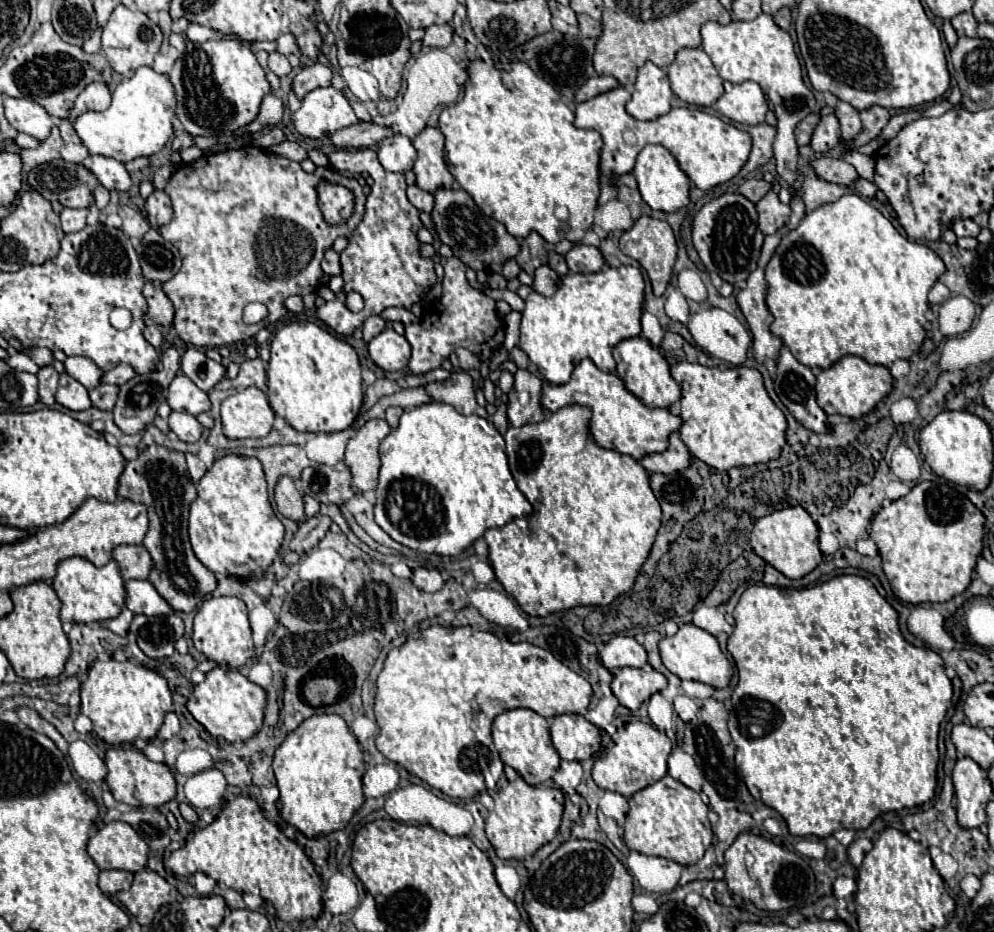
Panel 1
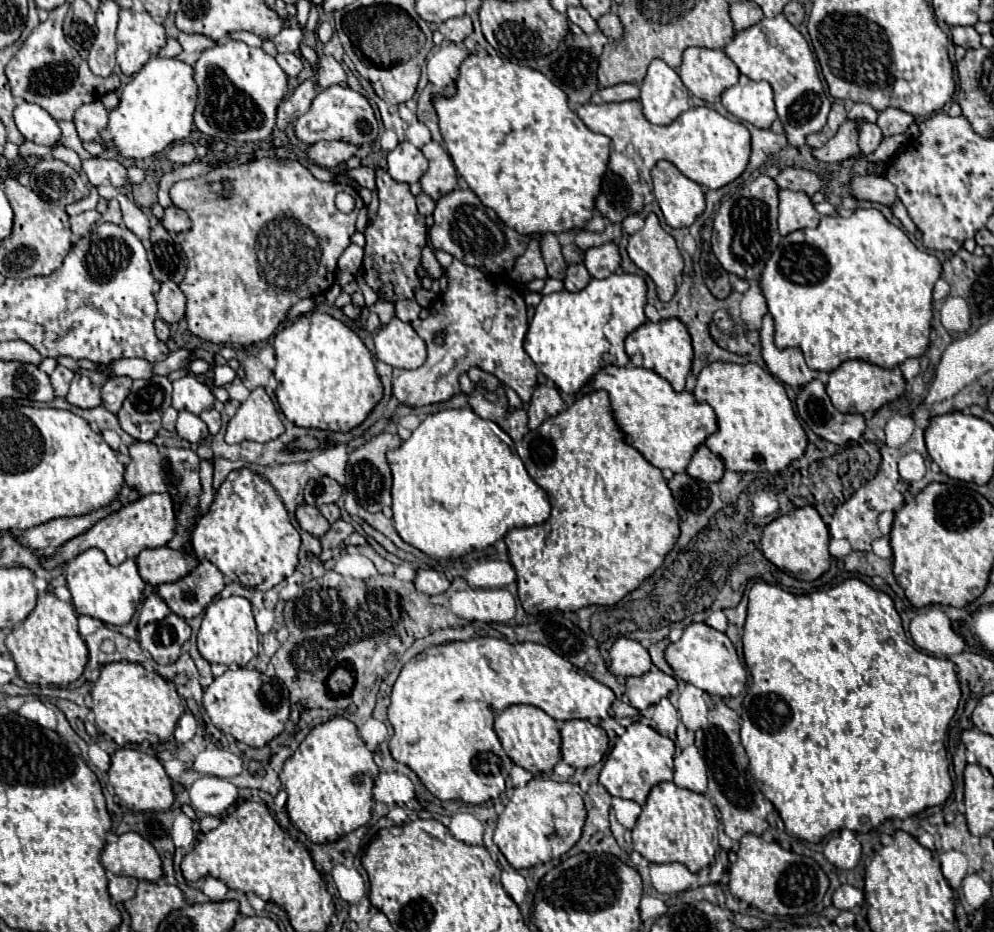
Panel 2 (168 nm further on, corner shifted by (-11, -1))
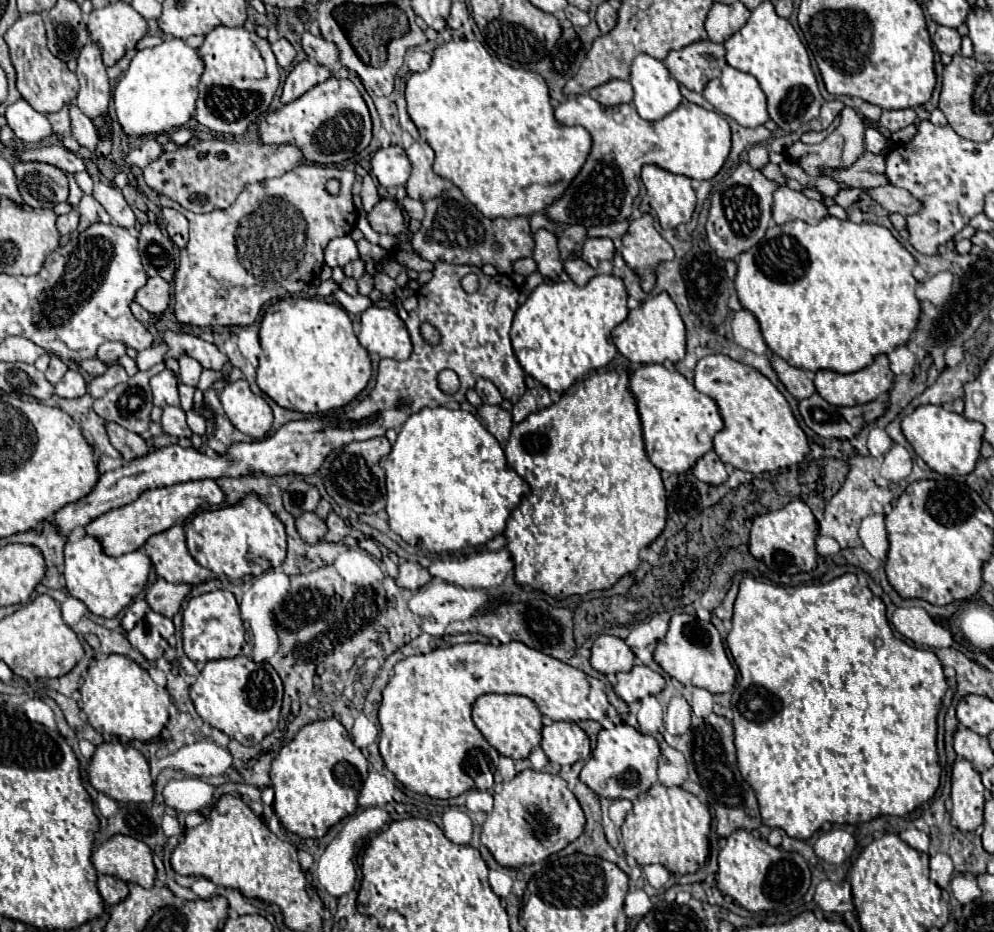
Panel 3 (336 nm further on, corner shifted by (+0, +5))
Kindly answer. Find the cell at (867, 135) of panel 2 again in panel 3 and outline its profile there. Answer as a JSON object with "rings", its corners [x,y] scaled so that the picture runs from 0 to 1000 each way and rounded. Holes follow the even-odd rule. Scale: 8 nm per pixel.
{"rings":[[[872,136],[870,138],[870,160],[876,162],[876,164],[886,164],[892,156],[892,149],[882,141],[882,138],[876,138]]]}

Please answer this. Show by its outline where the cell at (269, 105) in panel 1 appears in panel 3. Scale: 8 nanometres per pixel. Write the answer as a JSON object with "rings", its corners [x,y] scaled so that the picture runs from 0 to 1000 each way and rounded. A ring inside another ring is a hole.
{"rings":[[[303,65],[295,72],[295,76],[289,80],[289,87],[285,91],[285,102],[283,102],[283,111],[289,113],[297,106],[301,106],[305,100],[309,100],[313,93],[317,93],[319,89],[325,89],[331,83],[331,74],[319,68],[311,68],[311,65]]]}

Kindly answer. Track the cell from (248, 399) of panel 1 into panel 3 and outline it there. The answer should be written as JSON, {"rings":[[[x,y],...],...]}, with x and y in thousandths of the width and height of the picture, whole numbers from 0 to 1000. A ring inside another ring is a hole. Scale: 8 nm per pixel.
{"rings":[[[246,407],[228,411],[222,420],[222,432],[226,439],[228,450],[238,458],[242,465],[263,471],[271,465],[275,456],[275,443],[269,430],[261,424],[257,424],[251,417],[251,411]]]}

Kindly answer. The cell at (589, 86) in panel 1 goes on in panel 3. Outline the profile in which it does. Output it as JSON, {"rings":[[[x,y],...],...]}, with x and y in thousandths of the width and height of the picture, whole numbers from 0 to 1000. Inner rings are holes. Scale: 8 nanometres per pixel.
{"rings":[[[615,85],[599,95],[593,98],[593,104],[603,108],[605,113],[625,113],[625,111],[635,111],[637,106],[637,93],[633,87],[625,85]]]}

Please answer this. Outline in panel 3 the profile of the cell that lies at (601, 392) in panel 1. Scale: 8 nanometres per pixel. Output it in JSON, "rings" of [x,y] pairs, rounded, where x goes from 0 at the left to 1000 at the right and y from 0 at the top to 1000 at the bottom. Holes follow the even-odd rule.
{"rings":[[[645,392],[633,400],[633,420],[639,426],[649,484],[655,497],[671,508],[689,508],[717,480],[717,469],[727,452],[715,426],[703,422],[683,398],[669,392]]]}

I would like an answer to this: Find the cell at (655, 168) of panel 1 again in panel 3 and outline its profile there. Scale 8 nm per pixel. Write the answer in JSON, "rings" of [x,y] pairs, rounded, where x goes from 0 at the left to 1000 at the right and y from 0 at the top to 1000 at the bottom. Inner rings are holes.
{"rings":[[[649,177],[645,192],[651,201],[653,220],[659,224],[667,246],[679,246],[683,239],[695,237],[699,205],[693,190],[677,188],[661,177]]]}

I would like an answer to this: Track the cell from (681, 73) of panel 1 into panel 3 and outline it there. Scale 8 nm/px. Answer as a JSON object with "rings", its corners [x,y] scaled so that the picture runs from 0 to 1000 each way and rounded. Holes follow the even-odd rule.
{"rings":[[[701,44],[683,55],[675,55],[669,68],[687,93],[707,100],[709,91],[717,83],[725,80],[729,70],[729,53],[717,44]]]}

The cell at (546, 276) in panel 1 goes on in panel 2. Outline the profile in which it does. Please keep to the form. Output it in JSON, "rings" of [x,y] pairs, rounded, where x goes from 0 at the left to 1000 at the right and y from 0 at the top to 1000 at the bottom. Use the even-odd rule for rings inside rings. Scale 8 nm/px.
{"rings":[[[573,284],[569,291],[569,299],[567,299],[567,308],[571,312],[586,312],[592,304],[594,304],[594,293],[590,291],[590,286],[584,284]]]}

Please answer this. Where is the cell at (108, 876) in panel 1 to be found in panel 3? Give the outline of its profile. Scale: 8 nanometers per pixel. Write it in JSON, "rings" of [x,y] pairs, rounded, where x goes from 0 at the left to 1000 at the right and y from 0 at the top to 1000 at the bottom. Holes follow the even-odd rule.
{"rings":[[[100,939],[100,958],[102,958],[106,969],[116,971],[116,969],[124,967],[130,960],[130,954],[128,954],[128,947],[120,941]]]}

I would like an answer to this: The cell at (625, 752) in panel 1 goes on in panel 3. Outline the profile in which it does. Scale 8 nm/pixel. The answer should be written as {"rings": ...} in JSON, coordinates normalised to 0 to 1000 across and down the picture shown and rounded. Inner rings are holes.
{"rings":[[[625,776],[619,778],[615,784],[605,782],[601,789],[601,802],[595,814],[585,825],[585,838],[597,847],[603,855],[613,857],[641,857],[655,842],[661,840],[661,817],[663,817],[663,797],[655,789],[641,784],[639,780]]]}

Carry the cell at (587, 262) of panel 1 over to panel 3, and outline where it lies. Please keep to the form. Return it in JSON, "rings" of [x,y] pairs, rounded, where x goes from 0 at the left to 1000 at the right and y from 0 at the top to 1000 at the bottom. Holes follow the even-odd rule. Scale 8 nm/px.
{"rings":[[[591,256],[587,261],[585,278],[589,282],[593,282],[597,289],[601,289],[603,280],[617,278],[617,274],[619,274],[619,265],[617,265],[615,256]]]}

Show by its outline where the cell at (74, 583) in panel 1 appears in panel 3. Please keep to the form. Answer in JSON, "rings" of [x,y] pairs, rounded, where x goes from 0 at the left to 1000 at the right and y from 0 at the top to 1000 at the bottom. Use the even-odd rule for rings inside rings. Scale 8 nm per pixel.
{"rings":[[[81,576],[79,580],[67,580],[65,585],[65,623],[71,641],[86,647],[86,651],[100,662],[112,664],[146,630],[152,602],[144,591],[126,593],[122,598],[110,598],[104,593],[102,583],[96,576]]]}

